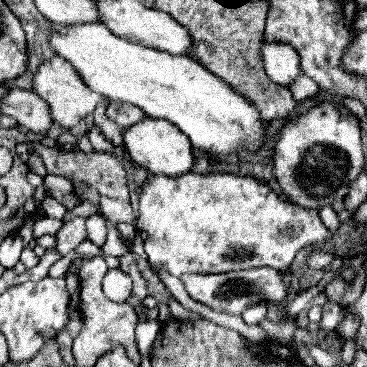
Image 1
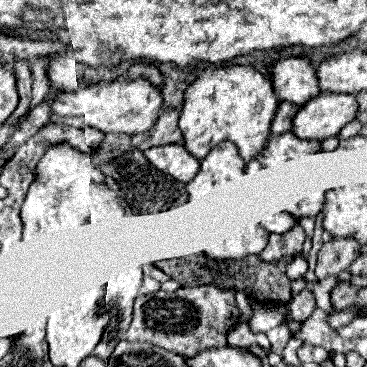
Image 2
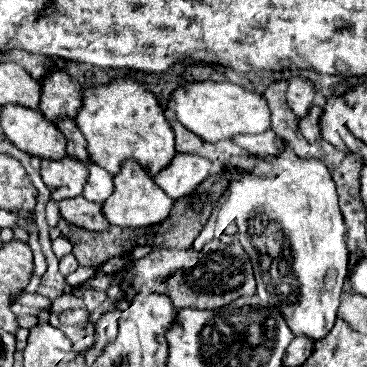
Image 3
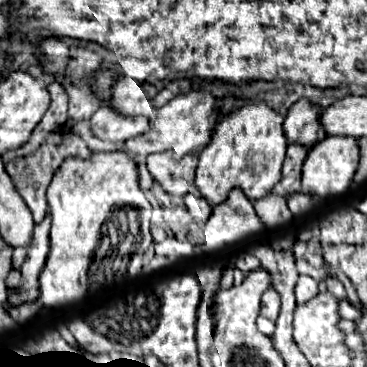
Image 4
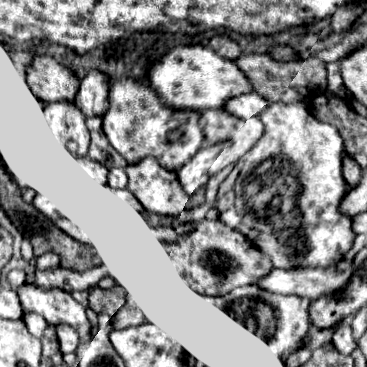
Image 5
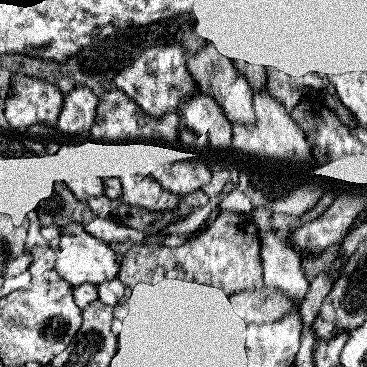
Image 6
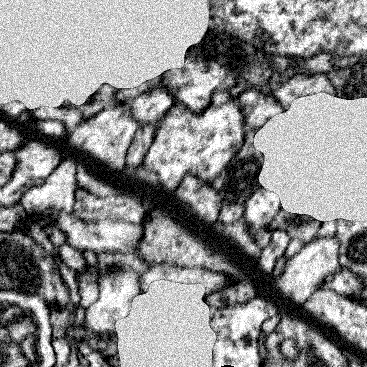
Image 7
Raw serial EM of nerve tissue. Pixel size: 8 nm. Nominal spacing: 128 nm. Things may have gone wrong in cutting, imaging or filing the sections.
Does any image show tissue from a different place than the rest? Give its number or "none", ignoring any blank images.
1

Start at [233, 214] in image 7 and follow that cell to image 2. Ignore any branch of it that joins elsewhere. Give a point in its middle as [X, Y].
[273, 222]

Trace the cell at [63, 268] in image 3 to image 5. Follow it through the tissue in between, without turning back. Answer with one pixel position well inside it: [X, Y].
[49, 261]

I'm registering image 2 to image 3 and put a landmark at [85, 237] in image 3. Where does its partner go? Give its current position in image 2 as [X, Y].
[279, 265]

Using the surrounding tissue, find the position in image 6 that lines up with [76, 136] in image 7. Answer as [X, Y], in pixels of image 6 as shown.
[284, 109]

